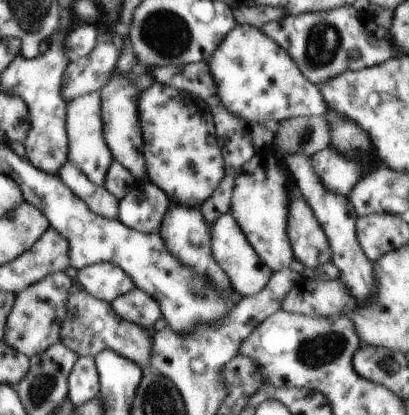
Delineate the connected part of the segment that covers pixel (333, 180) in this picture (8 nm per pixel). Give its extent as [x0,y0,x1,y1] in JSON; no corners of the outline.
[310,147,361,197]

